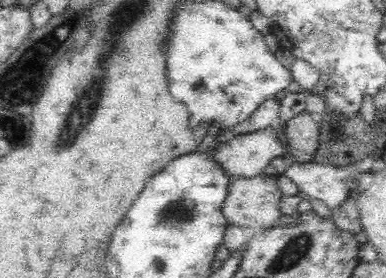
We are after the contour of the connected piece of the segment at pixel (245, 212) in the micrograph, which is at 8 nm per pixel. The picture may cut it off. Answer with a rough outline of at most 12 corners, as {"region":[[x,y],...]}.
{"region":[[275,176],[232,178],[222,206],[229,225],[278,225]]}

